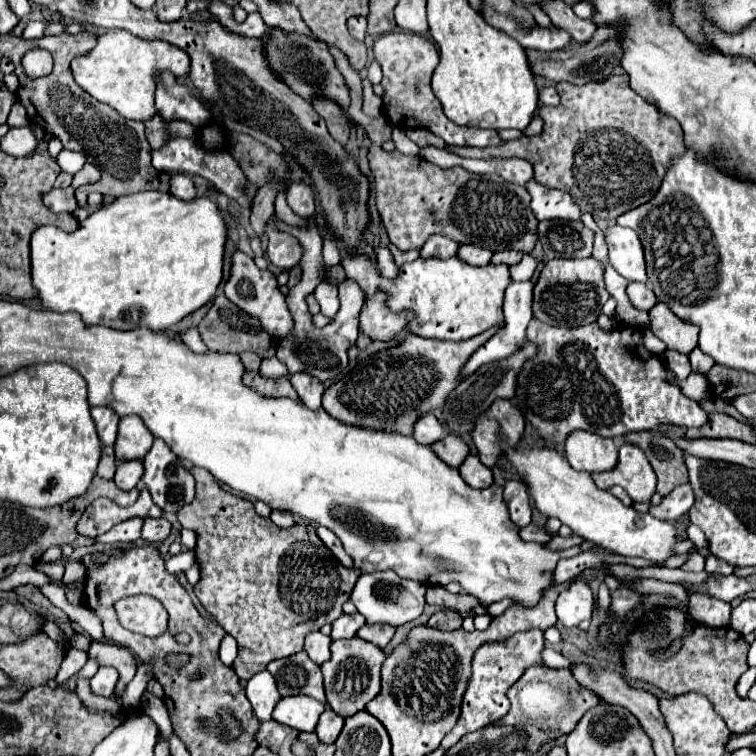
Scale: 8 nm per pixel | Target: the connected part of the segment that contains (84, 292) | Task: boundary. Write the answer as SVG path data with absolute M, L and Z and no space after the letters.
M160 191L124 195L94 211L74 233L64 233L58 227L38 227L32 233L32 285L38 291L42 309L76 311L86 325L106 325L122 331L138 327L164 331L214 297L222 281L224 241L226 227L216 203L210 199L184 205L184 201Z

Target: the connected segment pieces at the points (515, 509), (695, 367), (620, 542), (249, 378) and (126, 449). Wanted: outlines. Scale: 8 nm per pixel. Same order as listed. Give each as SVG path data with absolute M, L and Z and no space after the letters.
M508 481L504 487L504 501L510 511L510 519L518 527L526 527L532 521L532 505L528 497L528 489L524 483Z
M698 347L692 349L688 357L690 357L690 363L692 363L692 371L694 371L694 373L702 373L702 375L704 375L704 373L714 365L712 357L708 357L706 353L702 353Z
M506 447L506 457L518 469L522 481L530 487L530 495L536 503L536 509L546 517L558 517L574 533L584 539L624 557L644 557L662 565L668 557L674 557L674 545L678 541L676 527L668 521L660 521L650 513L638 513L632 507L626 507L620 499L602 491L594 485L588 473L574 471L566 457L548 447L532 449L510 449Z
M244 369L242 379L244 379L246 385L252 385L258 393L264 393L264 395L270 395L270 397L292 397L292 399L296 399L296 393L292 391L292 385L290 385L286 375L278 377L278 379L266 379L258 371Z
M128 415L120 419L118 427L118 439L116 439L116 459L118 461L132 461L132 459L144 459L144 455L152 447L152 433L148 433L148 427L142 425L140 417Z

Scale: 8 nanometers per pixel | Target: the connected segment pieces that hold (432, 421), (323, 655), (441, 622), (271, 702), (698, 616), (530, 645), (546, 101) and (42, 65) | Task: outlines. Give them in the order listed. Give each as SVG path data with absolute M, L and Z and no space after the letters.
M432 413L422 415L416 423L414 423L414 431L412 437L420 443L420 445L432 445L434 441L438 441L444 435L444 429L440 429L440 421L436 421L436 417Z
M312 631L308 633L306 637L306 643L304 643L304 651L310 655L312 661L316 661L318 665L326 663L328 657L330 657L330 637L322 635L320 631Z
M438 611L428 620L427 624L439 630L454 630L462 626L463 618L456 611Z
M260 671L248 681L246 695L260 721L272 719L272 711L274 711L276 703L280 701L280 693L278 693L274 677L268 671Z
M690 593L688 613L702 625L708 627L728 627L730 625L730 603L712 599L705 594Z
M532 629L526 633L516 633L506 643L488 643L482 645L472 663L472 681L468 685L468 691L462 701L462 713L456 723L456 727L442 739L442 749L452 747L456 741L460 741L462 735L470 731L478 731L498 719L502 719L510 711L510 701L506 697L506 691L516 683L516 679L532 665L540 665L540 651L544 649L544 635L540 629Z
M554 85L544 87L544 89L538 93L538 103L540 103L540 105L558 105L556 87L554 87Z
M32 49L22 58L22 65L28 77L40 77L52 71L53 58L50 52L44 49Z

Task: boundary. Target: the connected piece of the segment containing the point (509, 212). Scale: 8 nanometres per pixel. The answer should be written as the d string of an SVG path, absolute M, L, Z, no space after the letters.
M328 45L328 51L332 53L336 67L350 91L348 115L365 129L372 141L372 147L368 149L368 161L374 177L376 207L390 241L400 251L420 249L432 233L448 235L460 245L480 245L492 253L502 249L518 249L522 253L530 253L534 249L538 239L538 219L530 209L530 197L524 187L512 185L496 175L476 175L460 167L440 169L422 157L408 157L400 151L382 151L382 143L391 138L393 125L383 115L371 118L362 113L360 73L352 69L348 57L340 49Z

